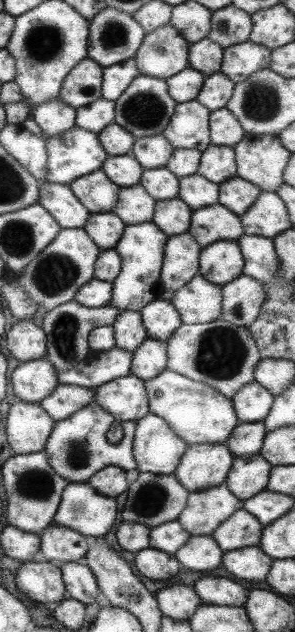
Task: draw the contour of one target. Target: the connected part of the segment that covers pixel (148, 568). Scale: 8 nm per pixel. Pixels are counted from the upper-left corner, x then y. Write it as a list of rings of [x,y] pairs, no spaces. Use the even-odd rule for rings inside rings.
[[[150,547],[139,550],[133,561],[136,570],[150,580],[166,580],[166,578],[174,576],[176,570],[181,568],[174,556],[162,554]]]

